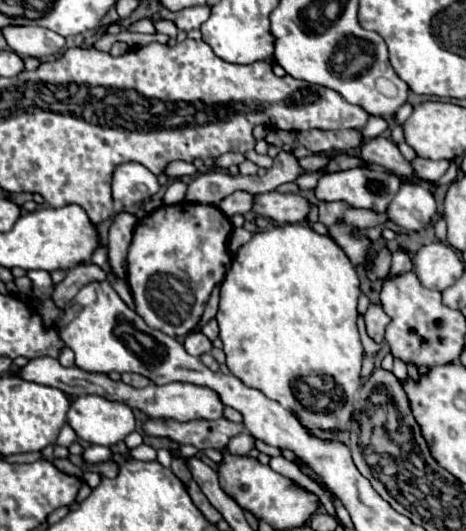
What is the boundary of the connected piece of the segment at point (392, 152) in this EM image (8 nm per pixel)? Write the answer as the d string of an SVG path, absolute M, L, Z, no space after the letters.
M379 136L379 138L373 138L373 140L365 140L363 146L361 146L361 154L359 154L365 162L371 162L371 164L377 164L377 166L383 166L387 170L391 170L393 174L401 176L405 182L409 184L417 184L419 178L417 174L413 172L411 168L411 162L407 162L397 144L385 136Z

